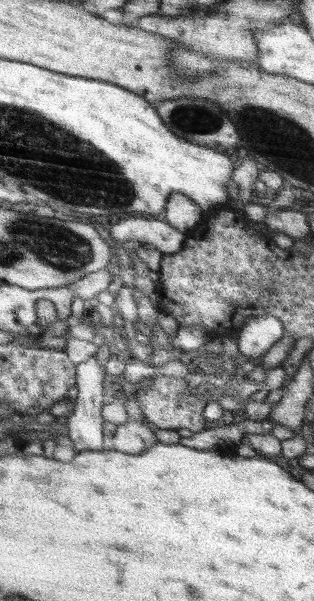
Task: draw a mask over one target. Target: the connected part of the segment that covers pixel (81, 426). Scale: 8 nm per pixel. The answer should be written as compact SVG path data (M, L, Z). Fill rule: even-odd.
M95 355L78 364L77 387L79 393L76 398L76 407L66 421L69 429L68 435L74 443L74 449L77 453L102 451L107 448L108 440L102 434L104 433L104 418L101 414L106 404L103 397L104 376L106 376L105 367Z

